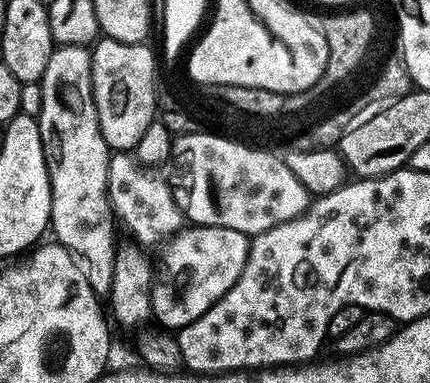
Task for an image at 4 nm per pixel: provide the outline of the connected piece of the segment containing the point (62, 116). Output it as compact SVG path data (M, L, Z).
M62 44L53 47L52 53L50 54L50 62L46 62L46 70L43 76L40 77L38 83L42 90L42 110L38 117L40 122L40 141L42 142L42 150L44 151L44 161L48 167L48 181L52 187L52 219L50 221L50 228L53 233L56 231L55 239L63 244L73 256L82 261L82 267L88 274L90 286L95 290L97 297L104 298L112 291L114 262L118 255L118 249L116 249L116 232L112 229L112 224L114 225L114 213L112 211L112 205L108 203L108 157L110 155L110 149L102 138L102 130L98 122L98 110L96 109L94 94L92 93L91 51L83 44Z

